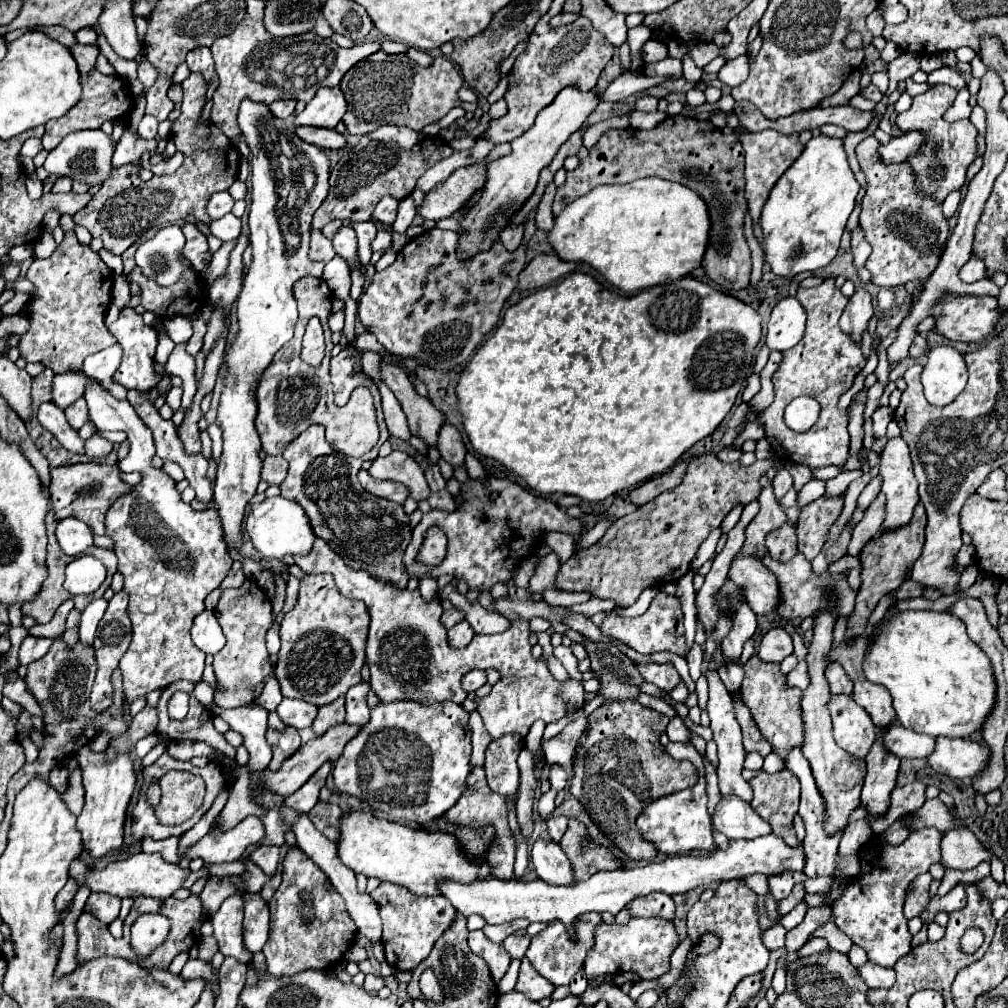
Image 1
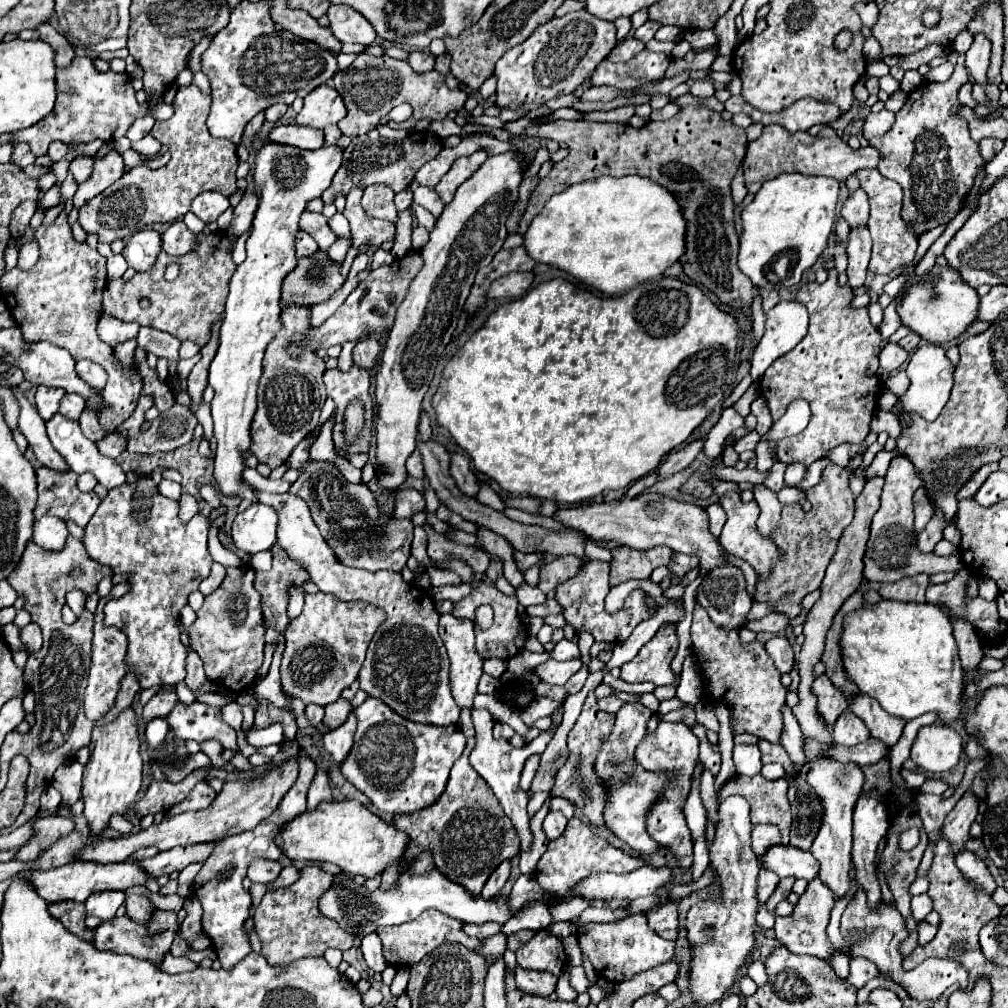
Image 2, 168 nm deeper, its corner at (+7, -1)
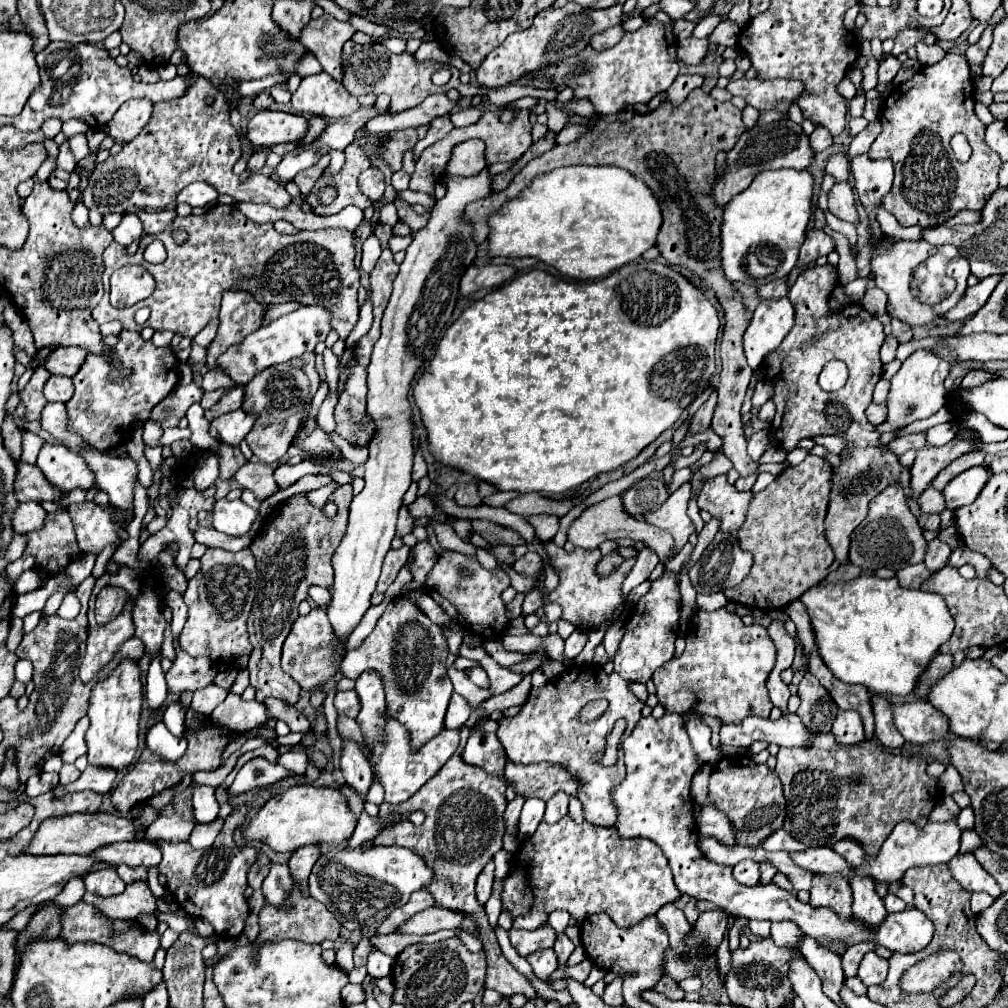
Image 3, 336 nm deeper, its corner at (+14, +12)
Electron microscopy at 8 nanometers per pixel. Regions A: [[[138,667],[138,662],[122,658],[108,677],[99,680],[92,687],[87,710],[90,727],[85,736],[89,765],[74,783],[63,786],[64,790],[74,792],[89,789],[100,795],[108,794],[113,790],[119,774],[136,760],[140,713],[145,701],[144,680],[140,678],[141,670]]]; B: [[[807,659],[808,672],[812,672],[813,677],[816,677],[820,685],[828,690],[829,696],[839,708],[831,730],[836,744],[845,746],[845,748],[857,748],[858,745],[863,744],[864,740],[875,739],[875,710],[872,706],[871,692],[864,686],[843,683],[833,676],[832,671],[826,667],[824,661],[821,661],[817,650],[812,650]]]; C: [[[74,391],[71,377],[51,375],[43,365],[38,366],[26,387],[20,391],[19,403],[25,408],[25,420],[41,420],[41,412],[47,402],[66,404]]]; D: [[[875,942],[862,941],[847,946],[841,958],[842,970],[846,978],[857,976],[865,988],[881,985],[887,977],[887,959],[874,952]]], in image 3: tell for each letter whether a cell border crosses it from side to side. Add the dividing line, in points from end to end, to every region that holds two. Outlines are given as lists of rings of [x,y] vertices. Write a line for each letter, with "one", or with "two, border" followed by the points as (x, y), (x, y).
A: two, border (89, 764), (111, 766), (118, 774)
B: two, border (839, 710), (853, 709), (858, 713), (863, 724), (865, 739)
C: two, border (51, 376), (44, 382), (42, 388), (42, 394), (47, 401)
D: two, border (873, 950), (859, 963), (857, 975)

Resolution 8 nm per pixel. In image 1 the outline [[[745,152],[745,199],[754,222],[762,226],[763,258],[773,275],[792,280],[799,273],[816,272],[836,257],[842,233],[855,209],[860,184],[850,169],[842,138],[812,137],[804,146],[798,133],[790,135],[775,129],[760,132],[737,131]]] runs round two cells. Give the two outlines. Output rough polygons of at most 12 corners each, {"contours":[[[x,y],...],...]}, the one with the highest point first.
{"contours":[[[737,131],[754,222],[805,151],[798,133]],[[820,134],[759,219],[773,275],[836,257],[861,189],[844,140]]]}

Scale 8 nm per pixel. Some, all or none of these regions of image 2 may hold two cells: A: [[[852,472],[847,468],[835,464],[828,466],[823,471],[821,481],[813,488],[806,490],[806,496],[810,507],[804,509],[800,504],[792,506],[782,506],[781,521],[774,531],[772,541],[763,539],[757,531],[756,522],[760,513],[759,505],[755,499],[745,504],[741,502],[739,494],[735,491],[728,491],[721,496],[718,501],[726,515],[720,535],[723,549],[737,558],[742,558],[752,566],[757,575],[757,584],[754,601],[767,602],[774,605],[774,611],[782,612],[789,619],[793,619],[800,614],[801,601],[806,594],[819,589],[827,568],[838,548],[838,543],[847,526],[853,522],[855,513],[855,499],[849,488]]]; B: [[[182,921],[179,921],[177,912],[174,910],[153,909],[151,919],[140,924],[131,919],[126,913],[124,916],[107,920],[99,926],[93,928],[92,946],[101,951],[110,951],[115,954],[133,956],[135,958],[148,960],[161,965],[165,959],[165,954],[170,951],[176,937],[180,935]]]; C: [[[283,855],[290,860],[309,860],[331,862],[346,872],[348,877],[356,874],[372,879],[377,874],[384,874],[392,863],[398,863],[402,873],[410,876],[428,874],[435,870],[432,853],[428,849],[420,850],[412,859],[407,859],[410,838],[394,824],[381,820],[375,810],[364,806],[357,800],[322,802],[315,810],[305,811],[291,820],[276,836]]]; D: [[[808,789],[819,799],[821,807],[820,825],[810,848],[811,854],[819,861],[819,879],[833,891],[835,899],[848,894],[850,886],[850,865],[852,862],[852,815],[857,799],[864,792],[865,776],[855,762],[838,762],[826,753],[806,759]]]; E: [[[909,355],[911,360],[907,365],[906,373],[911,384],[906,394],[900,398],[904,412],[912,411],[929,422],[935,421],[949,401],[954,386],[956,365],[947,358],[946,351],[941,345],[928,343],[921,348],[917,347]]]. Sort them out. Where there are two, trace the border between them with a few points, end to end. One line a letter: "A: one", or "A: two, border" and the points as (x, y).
A: two, border (772, 540), (781, 551), (782, 557), (773, 567), (769, 576), (764, 580), (758, 581)
B: one
C: one
D: one
E: one

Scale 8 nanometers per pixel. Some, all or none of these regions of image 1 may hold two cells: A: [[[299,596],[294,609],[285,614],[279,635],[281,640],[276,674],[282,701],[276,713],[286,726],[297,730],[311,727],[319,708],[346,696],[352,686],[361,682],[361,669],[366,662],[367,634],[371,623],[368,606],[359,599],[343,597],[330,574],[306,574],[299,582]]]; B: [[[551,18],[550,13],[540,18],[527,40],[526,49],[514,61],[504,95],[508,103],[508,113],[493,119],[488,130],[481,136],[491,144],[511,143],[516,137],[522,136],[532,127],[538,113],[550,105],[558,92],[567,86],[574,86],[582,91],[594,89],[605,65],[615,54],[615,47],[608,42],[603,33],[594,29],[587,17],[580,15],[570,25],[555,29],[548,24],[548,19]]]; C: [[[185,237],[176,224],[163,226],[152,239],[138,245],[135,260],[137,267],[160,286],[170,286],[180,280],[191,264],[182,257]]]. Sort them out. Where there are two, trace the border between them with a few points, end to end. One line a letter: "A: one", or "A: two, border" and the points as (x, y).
A: two, border (283, 698), (301, 699), (314, 704), (318, 708)
B: one
C: one

